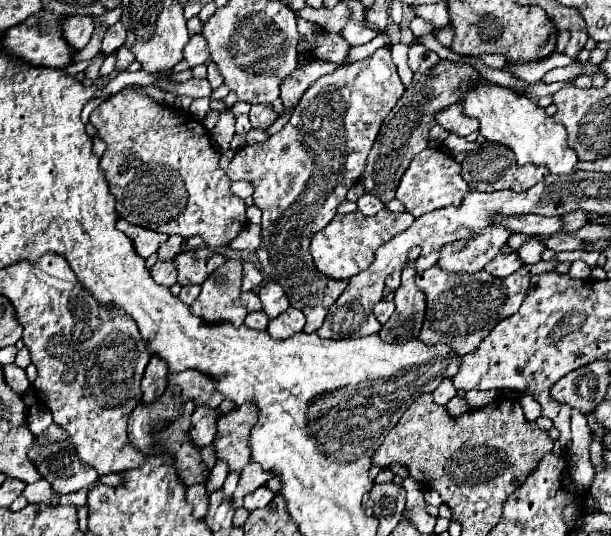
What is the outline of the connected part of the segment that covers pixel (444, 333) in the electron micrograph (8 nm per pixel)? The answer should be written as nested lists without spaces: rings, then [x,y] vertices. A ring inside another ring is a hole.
[[[557,259],[541,261],[535,265],[523,265],[519,271],[515,271],[505,279],[493,277],[487,271],[479,273],[441,271],[441,267],[437,265],[417,273],[417,285],[423,287],[427,295],[427,315],[419,337],[425,343],[449,343],[461,357],[471,353],[477,347],[477,343],[481,343],[501,319],[507,319],[519,311],[527,295],[531,277],[555,271],[557,265],[559,265]]]

